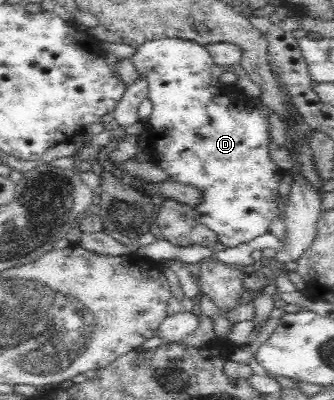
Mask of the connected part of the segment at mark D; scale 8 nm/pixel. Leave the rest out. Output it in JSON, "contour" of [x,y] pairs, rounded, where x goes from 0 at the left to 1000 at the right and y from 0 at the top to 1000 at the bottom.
{"contour":[[[515,93],[461,98],[413,113],[407,130],[386,148],[392,150],[395,165],[404,165],[416,195],[428,195],[440,205],[446,225],[440,230],[440,248],[458,265],[458,278],[431,333],[434,350],[440,353],[440,395],[479,415],[503,435],[503,445],[521,455],[536,455],[557,465],[578,465],[596,480],[599,505],[578,520],[584,555],[623,570],[638,585],[647,585],[653,603],[674,618],[710,618],[802,583],[808,558],[838,533],[832,520],[832,470],[838,470],[838,455],[850,445],[850,428],[820,408],[814,390],[808,390],[808,370],[802,370],[811,343],[808,275],[790,265],[784,253],[778,255],[778,243],[746,243],[716,228],[695,233],[680,218],[644,205],[629,183],[644,155],[632,145],[632,135],[617,125],[617,118],[590,105]]]}

